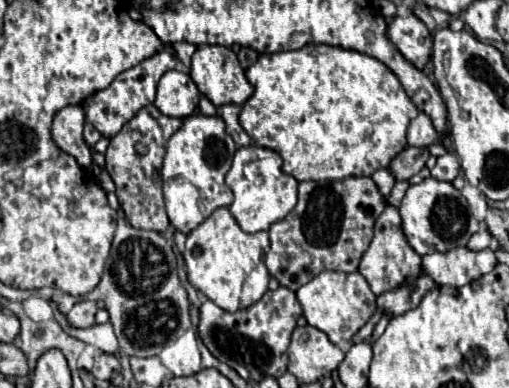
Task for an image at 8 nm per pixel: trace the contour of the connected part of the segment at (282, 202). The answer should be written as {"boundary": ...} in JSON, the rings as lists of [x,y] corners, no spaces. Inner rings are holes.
{"boundary":[[[256,144],[236,150],[234,162],[226,174],[226,184],[234,192],[230,212],[236,218],[238,226],[250,234],[268,230],[274,222],[290,214],[290,210],[296,206],[298,180],[290,178],[288,174],[282,174],[282,158],[274,150]]]}

